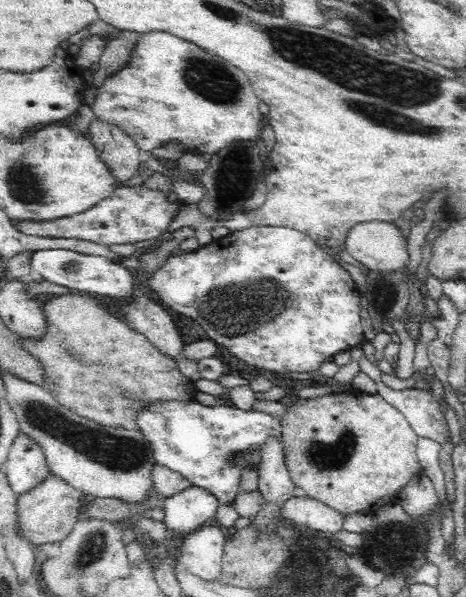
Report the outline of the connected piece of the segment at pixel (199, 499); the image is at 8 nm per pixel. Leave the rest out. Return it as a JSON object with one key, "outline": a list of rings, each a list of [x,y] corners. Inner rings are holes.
{"outline":[[[189,484],[165,498],[165,520],[169,529],[185,535],[189,530],[213,521],[219,498],[207,488]]]}

